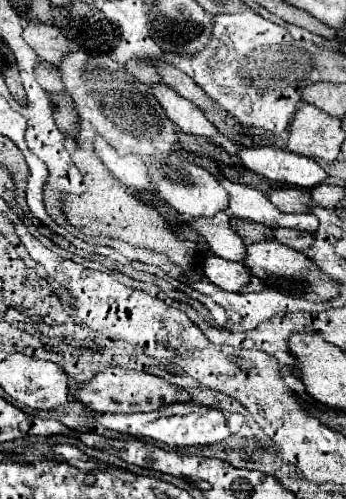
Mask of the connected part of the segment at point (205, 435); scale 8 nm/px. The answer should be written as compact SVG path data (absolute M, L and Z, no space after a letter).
M86 409L90 415L96 417L98 423L102 423L104 427L108 429L114 429L114 431L120 431L120 433L128 433L130 437L150 437L150 439L158 439L158 441L164 441L168 443L170 447L178 445L214 445L218 441L224 441L230 431L228 431L228 425L226 425L226 419L220 411L216 409L208 409L206 413L188 413L188 415L162 415L160 411L154 411L154 413L134 413L134 415L126 415L126 413L96 413L92 409Z

